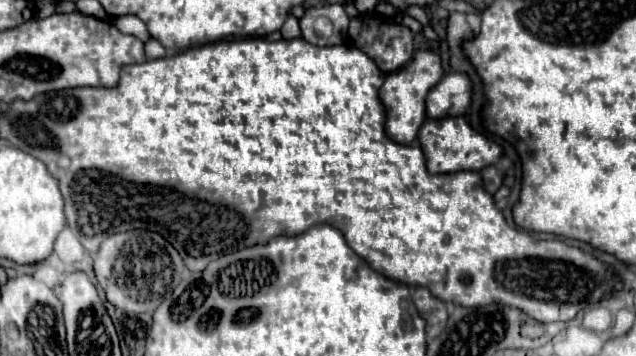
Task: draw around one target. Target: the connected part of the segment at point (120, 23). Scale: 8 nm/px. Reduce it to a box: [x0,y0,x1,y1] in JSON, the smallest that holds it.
[114,16,150,42]

